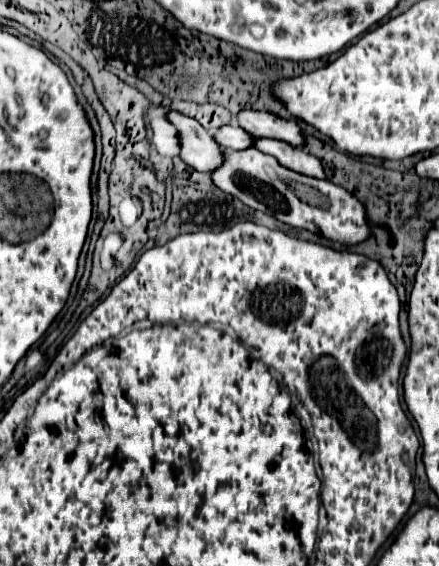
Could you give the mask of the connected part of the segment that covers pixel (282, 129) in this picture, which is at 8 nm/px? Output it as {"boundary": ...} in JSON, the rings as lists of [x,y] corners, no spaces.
{"boundary":[[[239,111],[237,123],[253,137],[271,137],[289,145],[303,145],[303,133],[295,121],[285,121],[267,111]]]}

